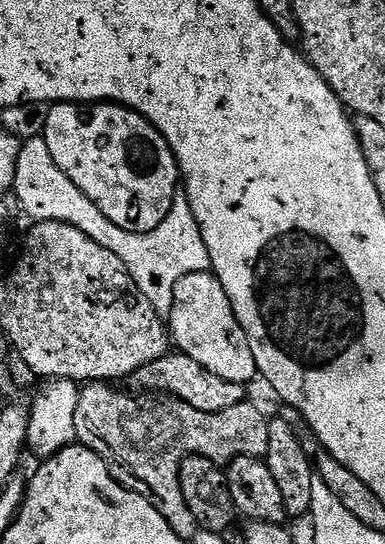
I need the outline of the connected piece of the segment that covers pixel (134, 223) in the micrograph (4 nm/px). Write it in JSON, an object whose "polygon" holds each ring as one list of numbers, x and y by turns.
{"polygon":[[102,101,100,103,54,103,51,109,50,120,43,132,43,138,47,141,53,153,53,160,58,163,58,167,71,178,74,183,84,192,87,198,97,203,98,208,114,222,115,225,132,229,136,232,148,232,155,230,158,225,171,213,174,203,178,202,177,186,182,186,183,172,181,164,177,161,177,153,173,150,169,140,165,138,156,125,145,116,140,115,132,107,127,107,112,101]]}

